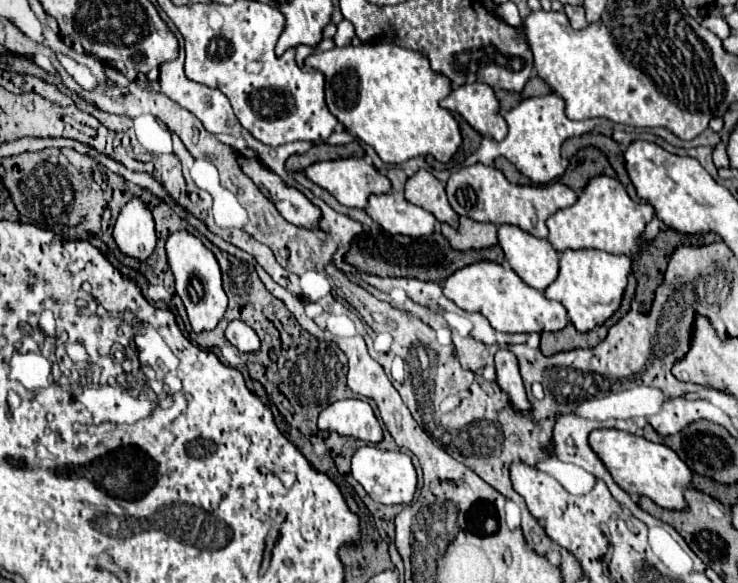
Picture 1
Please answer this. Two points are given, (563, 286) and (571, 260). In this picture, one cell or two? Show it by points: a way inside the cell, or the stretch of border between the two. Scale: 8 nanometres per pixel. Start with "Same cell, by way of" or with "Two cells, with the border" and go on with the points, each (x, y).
Same cell, by way of (565, 270)

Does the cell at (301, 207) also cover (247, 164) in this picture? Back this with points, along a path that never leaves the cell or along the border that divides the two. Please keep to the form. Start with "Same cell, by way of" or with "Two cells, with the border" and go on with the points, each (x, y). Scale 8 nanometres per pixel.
Same cell, by way of (302, 206)

